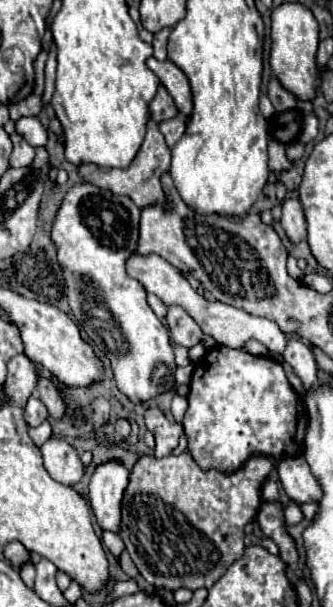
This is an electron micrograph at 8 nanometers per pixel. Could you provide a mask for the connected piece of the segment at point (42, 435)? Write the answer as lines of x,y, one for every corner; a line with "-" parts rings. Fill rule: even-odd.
44,421
44,423
42,423
42,425
38,425
36,429
34,429
34,427
30,427
30,429
28,429
28,435
32,437
32,441
34,441
36,445
46,443
46,441
50,439
50,435
52,435
52,431
50,431
50,423
48,423
48,421

